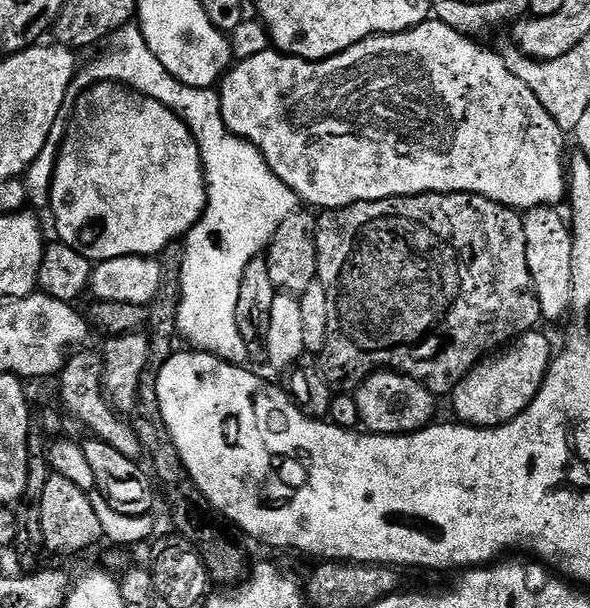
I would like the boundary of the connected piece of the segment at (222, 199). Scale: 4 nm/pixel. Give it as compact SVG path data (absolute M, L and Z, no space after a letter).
M137 24L117 30L109 39L109 46L110 50L92 59L87 66L85 63L70 81L64 104L56 116L56 124L52 124L52 132L48 132L48 140L40 156L36 156L24 175L29 205L38 212L49 207L58 148L71 125L74 107L86 91L99 82L117 82L167 106L192 132L198 151L202 153L202 172L206 175L206 211L184 239L186 255L183 260L177 333L182 338L186 337L194 345L191 347L195 351L215 354L231 366L246 366L250 353L244 344L244 336L240 336L240 328L236 328L240 280L251 260L269 247L276 228L280 228L288 216L296 213L300 200L296 192L292 192L292 188L280 180L280 176L271 172L261 152L252 143L236 137L224 124L219 91L214 88L192 88L173 78L168 68L156 60Z

